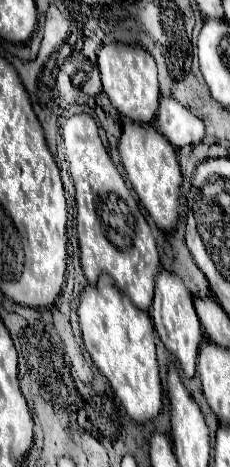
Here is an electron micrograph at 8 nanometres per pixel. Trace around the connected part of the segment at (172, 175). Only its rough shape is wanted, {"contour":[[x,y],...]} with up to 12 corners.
{"contour":[[125,120],[119,154],[159,228],[179,216],[175,146],[151,124]]}

